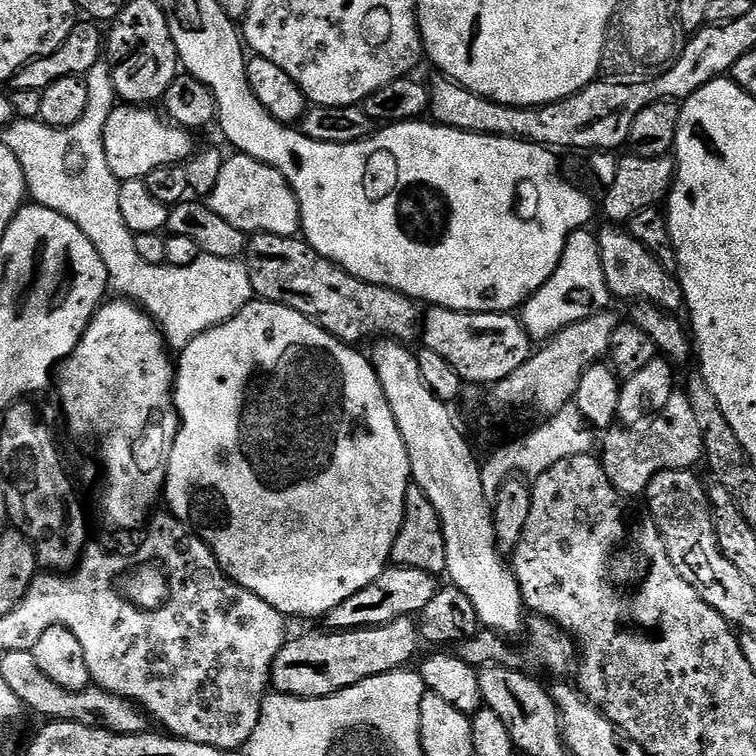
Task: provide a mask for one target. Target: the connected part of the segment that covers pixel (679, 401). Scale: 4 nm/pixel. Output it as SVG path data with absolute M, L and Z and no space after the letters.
M675 392L666 406L649 425L650 434L632 434L626 426L614 426L605 431L600 460L606 470L606 478L626 497L643 497L648 483L666 470L692 470L699 465L704 455L702 434L695 420L687 393Z

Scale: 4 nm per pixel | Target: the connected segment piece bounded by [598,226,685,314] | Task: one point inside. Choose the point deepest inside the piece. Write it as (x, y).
(632, 273)

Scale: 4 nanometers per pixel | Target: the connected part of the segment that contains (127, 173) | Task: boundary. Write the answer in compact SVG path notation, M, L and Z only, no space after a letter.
M118 106L106 118L104 149L106 162L117 180L143 180L158 166L180 164L194 151L193 133L183 126L169 122L159 111L148 106Z

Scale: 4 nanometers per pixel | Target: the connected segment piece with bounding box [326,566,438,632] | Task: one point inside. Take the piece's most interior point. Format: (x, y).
(397, 592)

